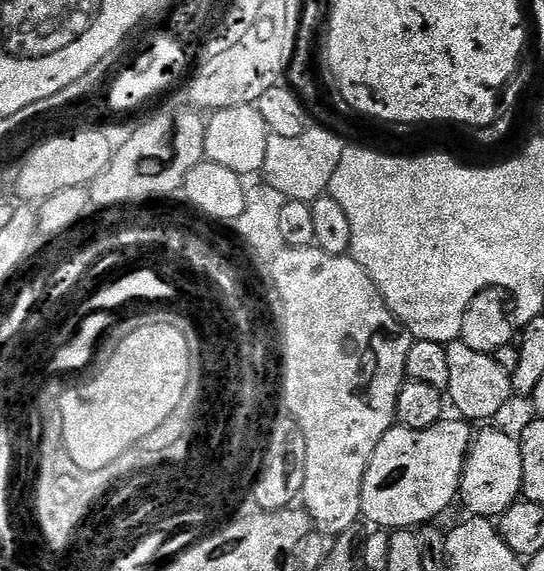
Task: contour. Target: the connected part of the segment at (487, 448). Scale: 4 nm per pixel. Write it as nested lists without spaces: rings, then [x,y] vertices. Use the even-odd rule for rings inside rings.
[[[487,426],[484,432],[476,431],[467,452],[463,467],[463,477],[459,483],[458,499],[475,518],[498,518],[520,499],[523,491],[523,467],[521,466],[521,446],[518,439],[499,428]]]

